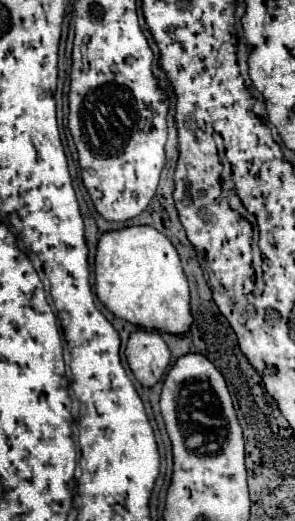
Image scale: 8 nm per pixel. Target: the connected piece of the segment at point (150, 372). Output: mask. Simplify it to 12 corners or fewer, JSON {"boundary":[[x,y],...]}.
{"boundary":[[135,331],[127,363],[143,387],[155,385],[171,354],[155,331]]}

